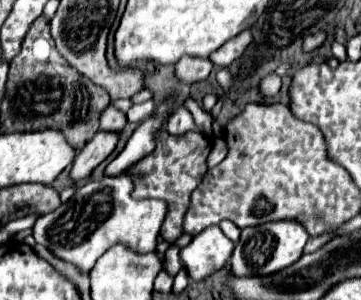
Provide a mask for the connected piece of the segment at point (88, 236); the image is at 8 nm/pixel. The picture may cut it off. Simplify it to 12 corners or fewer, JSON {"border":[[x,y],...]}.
{"border":[[128,174],[88,180],[36,244],[88,274],[116,244],[154,252],[166,206]]}

